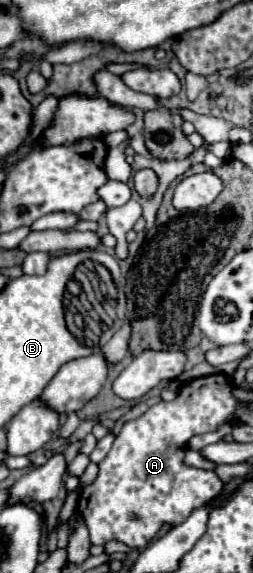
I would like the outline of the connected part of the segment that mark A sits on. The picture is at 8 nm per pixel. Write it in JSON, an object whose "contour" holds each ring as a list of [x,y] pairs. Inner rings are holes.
{"contour":[[[208,375],[208,377],[194,379],[190,383],[184,383],[176,401],[152,405],[138,419],[124,423],[120,433],[114,437],[112,449],[98,463],[98,467],[100,467],[98,477],[94,479],[94,483],[90,483],[82,489],[80,499],[78,499],[78,511],[90,529],[90,541],[94,545],[104,545],[104,543],[116,539],[116,541],[126,543],[128,547],[144,549],[164,523],[178,525],[178,523],[186,521],[194,509],[206,505],[210,499],[214,499],[220,493],[220,489],[224,487],[224,483],[216,477],[214,471],[186,467],[182,463],[182,459],[184,459],[184,451],[188,447],[188,439],[192,435],[216,431],[222,423],[228,423],[234,419],[234,409],[236,409],[236,399],[232,395],[232,385],[230,385],[228,377],[226,375]]]}

